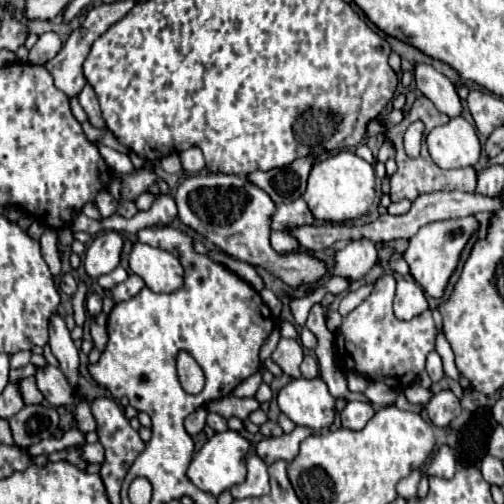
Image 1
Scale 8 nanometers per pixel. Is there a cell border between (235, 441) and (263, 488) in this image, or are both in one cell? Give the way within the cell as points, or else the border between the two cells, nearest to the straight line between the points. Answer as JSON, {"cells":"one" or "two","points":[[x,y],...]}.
{"cells":"two","points":[[230,490],[233,486],[239,485],[240,483],[244,482],[244,479],[247,475],[247,458],[248,455],[250,455],[251,452],[253,452]]}

